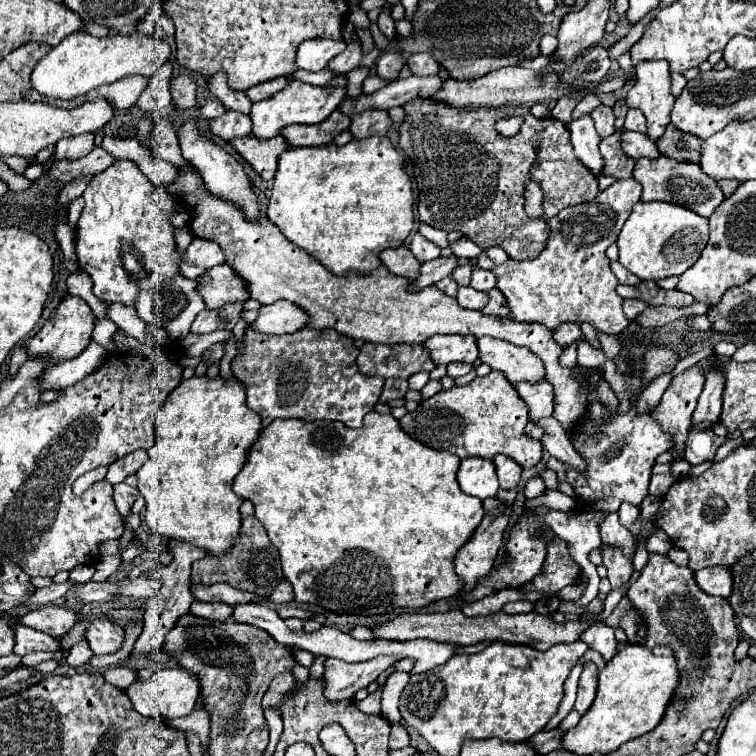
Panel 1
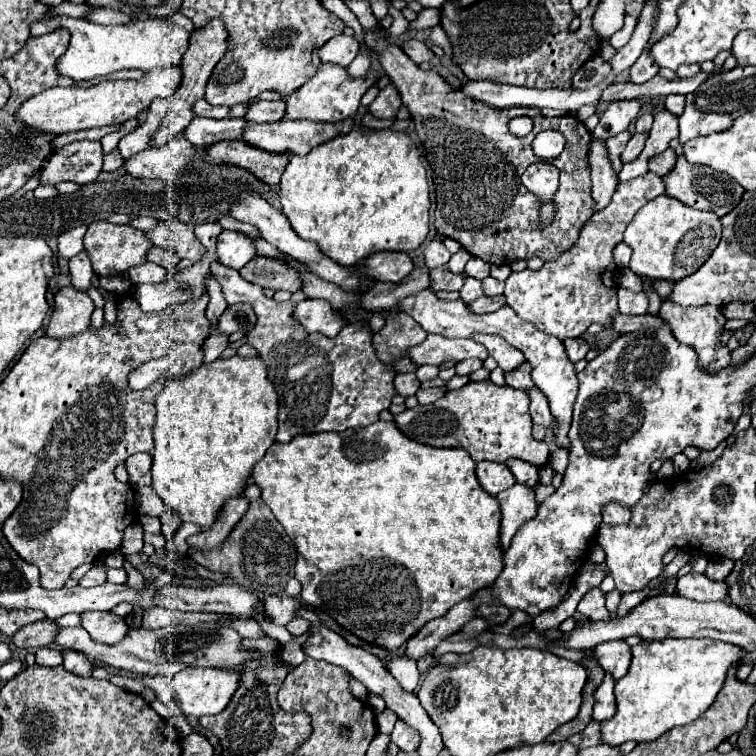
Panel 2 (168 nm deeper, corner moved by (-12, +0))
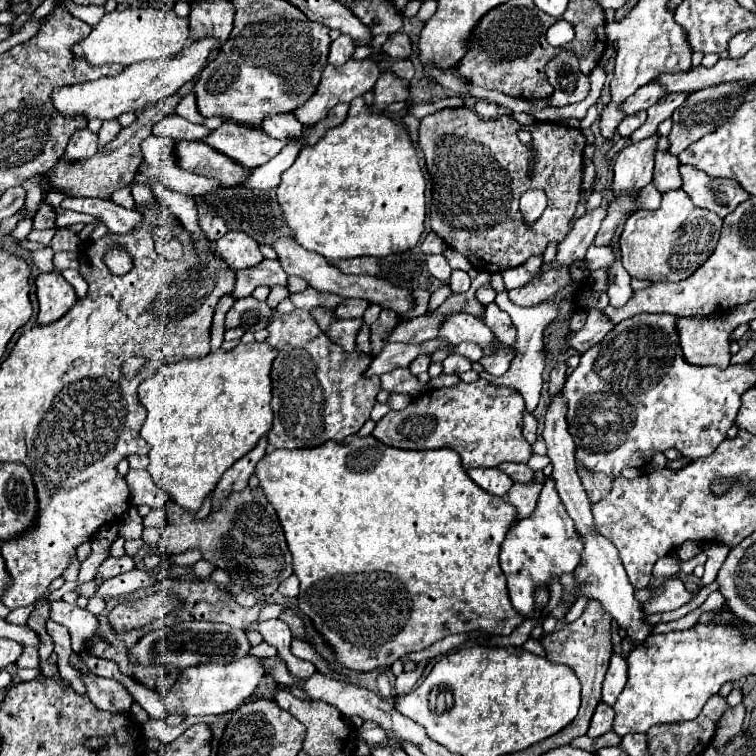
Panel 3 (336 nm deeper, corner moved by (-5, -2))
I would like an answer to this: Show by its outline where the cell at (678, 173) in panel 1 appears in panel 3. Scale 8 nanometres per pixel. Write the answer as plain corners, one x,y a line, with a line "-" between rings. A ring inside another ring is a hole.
691,165
679,167
683,185
681,189
691,197
695,207
709,209
719,217
727,217
739,203
743,203
749,193
741,189
737,181
709,177

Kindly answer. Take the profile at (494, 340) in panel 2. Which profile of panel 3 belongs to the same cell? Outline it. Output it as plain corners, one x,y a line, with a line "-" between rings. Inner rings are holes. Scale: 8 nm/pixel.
451,315
441,327
441,337
457,345
459,341
471,341
481,345
485,355
495,355
495,335
483,323
483,319
471,315

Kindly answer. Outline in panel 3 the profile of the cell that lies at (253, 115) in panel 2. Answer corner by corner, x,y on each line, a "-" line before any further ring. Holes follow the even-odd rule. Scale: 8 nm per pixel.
275,113
267,115
261,121
261,129
275,139
285,139
285,137
297,137
303,131
303,125
295,119
293,113

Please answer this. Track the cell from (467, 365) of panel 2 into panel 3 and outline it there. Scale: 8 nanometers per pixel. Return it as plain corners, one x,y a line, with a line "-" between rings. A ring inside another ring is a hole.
449,355
445,361
443,361
443,367
445,367
445,373
465,373
471,369
471,361
461,357
461,355

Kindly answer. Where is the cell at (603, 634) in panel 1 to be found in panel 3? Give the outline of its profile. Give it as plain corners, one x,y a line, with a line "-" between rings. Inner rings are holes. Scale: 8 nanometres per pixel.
613,653
603,681
603,701
607,705
613,705
617,695
623,691
625,683
627,683
627,661
619,653

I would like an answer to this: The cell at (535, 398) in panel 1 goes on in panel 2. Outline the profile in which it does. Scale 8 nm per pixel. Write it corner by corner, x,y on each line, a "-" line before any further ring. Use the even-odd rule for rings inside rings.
524,361
524,365
520,365
520,369
514,369
512,373
504,373
506,383
514,389
522,389
528,391
530,387
534,387
534,381
530,377
530,369
528,369
528,361

